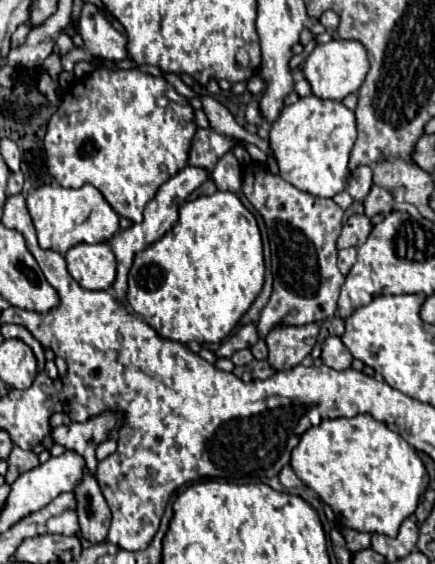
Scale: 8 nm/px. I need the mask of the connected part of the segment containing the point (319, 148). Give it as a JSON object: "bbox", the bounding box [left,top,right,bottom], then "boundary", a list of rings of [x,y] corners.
{"bbox":[271,95,357,197],"boundary":[[[315,95],[303,97],[285,107],[271,123],[271,149],[279,163],[281,177],[315,197],[335,197],[349,183],[349,153],[357,139],[355,115],[341,101],[323,101]]]}

